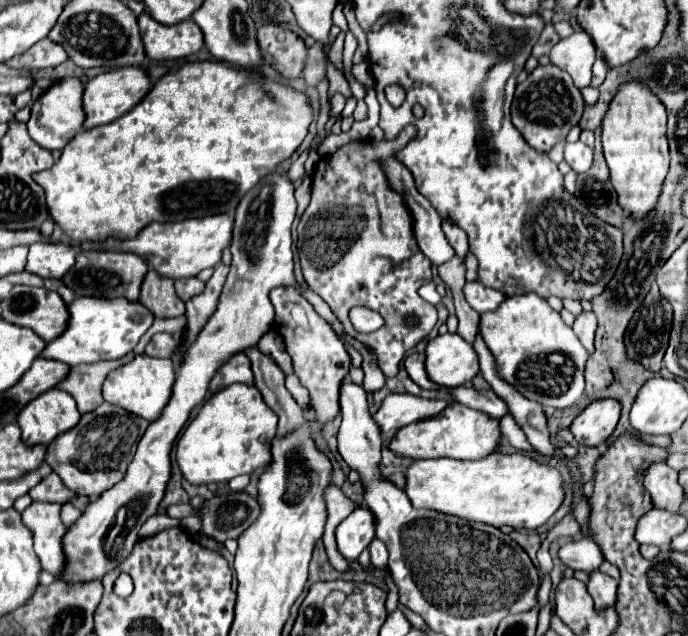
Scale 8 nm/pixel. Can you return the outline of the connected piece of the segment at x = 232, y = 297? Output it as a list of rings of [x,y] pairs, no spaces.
[[[279,172],[263,176],[255,188],[251,188],[239,202],[235,210],[235,228],[231,244],[231,272],[227,276],[223,294],[215,314],[209,318],[197,340],[187,348],[183,362],[177,372],[173,386],[173,396],[165,406],[161,418],[151,422],[133,462],[127,468],[125,478],[113,488],[105,490],[97,500],[93,500],[81,518],[71,524],[63,536],[65,548],[65,568],[61,580],[69,586],[101,580],[107,572],[115,570],[133,550],[137,542],[137,532],[143,522],[153,516],[165,494],[165,486],[171,478],[171,446],[177,440],[181,428],[191,416],[191,410],[205,400],[207,384],[217,372],[217,368],[227,360],[229,354],[243,352],[245,348],[259,342],[259,338],[273,326],[273,306],[269,302],[269,292],[275,286],[297,286],[301,294],[313,305],[339,334],[343,326],[333,314],[328,304],[307,287],[299,285],[293,276],[293,252],[291,252],[291,224],[295,218],[297,202],[293,196],[293,182]]]

